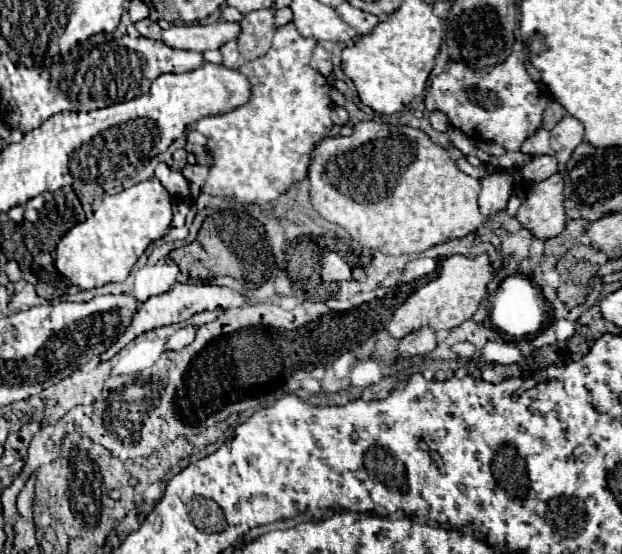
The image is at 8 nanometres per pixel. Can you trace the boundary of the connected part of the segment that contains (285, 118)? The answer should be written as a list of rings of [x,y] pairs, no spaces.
[[[292,23],[286,27],[278,27],[270,51],[264,57],[246,63],[246,67],[240,67],[240,71],[246,73],[252,81],[250,101],[236,111],[216,117],[204,117],[196,123],[196,131],[200,131],[208,139],[208,153],[214,159],[210,175],[202,187],[204,193],[236,197],[242,203],[268,203],[286,193],[292,183],[306,177],[310,153],[314,151],[316,143],[330,133],[334,125],[330,119],[333,107],[330,85],[320,73],[314,73],[314,69],[310,67],[314,47],[316,41],[302,37]]]

